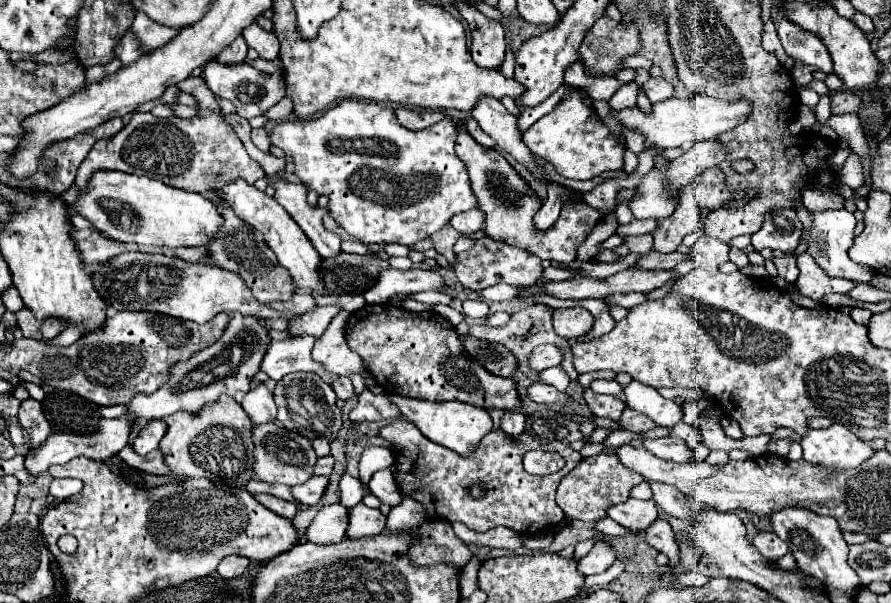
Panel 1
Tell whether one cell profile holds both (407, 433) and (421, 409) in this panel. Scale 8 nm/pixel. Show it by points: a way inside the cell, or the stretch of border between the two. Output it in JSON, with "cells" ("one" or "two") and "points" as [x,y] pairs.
{"cells":"two","points":[[402,419],[414,424],[418,431],[425,438],[431,440],[431,442],[440,444],[459,454]]}

